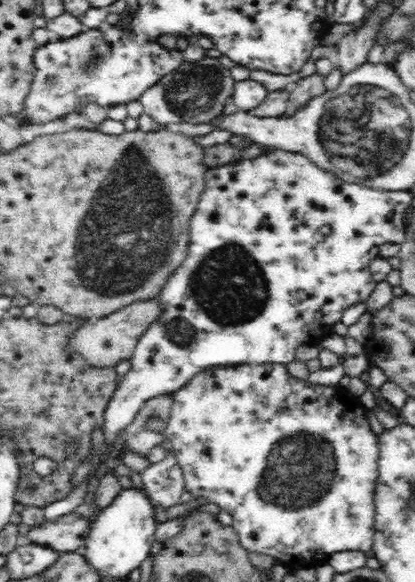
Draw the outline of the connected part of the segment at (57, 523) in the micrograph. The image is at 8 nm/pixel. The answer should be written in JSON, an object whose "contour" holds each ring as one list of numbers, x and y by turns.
{"contour":[[75,515,57,518,38,526,31,526,25,533,23,542,46,547,57,554,81,550,87,543,91,521]]}

